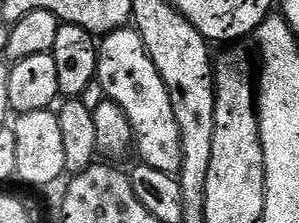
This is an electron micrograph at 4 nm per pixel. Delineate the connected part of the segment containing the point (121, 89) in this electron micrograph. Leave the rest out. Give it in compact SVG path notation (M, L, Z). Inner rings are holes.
M135 28L112 30L100 39L95 80L102 85L104 97L118 105L130 121L138 159L159 172L180 175L181 141L175 112L171 112L171 96L167 96L167 84L163 84L163 76L159 76L159 68L155 68L155 60L146 52Z

